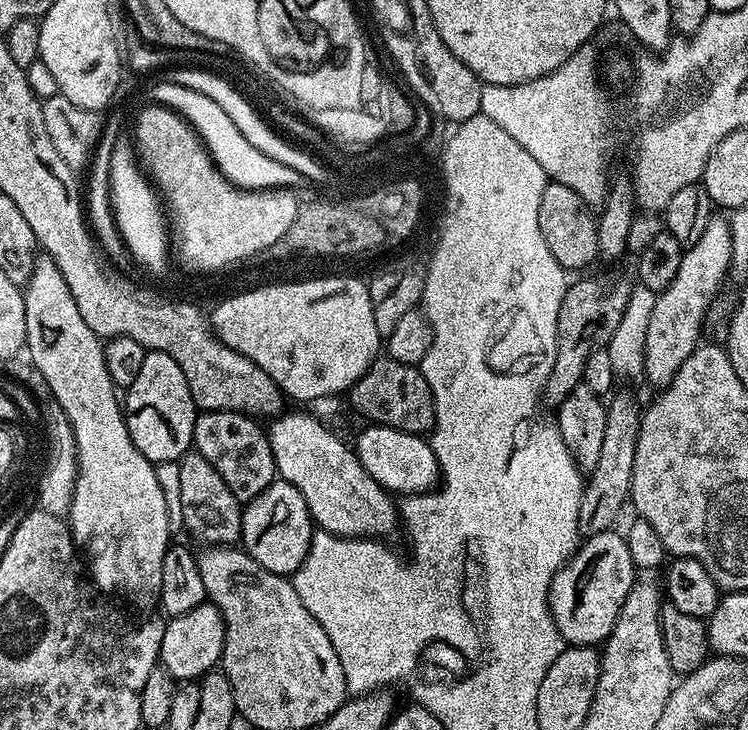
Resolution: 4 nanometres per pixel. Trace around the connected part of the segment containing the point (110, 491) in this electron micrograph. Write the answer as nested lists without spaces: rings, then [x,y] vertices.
[[[37,255],[34,270],[24,285],[23,293],[26,306],[26,352],[29,352],[35,366],[33,369],[44,378],[47,391],[52,391],[60,407],[57,409],[68,420],[76,443],[76,485],[66,517],[73,541],[86,557],[90,579],[101,593],[113,592],[116,596],[125,596],[130,603],[140,608],[148,608],[159,601],[162,558],[170,547],[168,507],[156,477],[156,465],[141,454],[138,446],[134,446],[128,423],[124,421],[124,409],[116,383],[106,370],[101,339],[83,321],[77,302],[52,258]]]

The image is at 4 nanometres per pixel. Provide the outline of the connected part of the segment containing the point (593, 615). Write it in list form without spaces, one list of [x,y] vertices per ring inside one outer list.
[[[616,530],[587,537],[550,582],[548,605],[568,646],[600,646],[608,639],[626,602],[626,594],[638,583],[638,569],[630,558],[623,535]]]

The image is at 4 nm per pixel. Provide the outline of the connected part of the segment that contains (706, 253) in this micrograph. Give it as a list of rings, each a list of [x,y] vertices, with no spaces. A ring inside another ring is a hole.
[[[713,218],[702,238],[685,247],[682,266],[678,266],[674,282],[657,295],[654,310],[650,313],[650,326],[646,326],[643,379],[649,380],[656,390],[667,388],[674,374],[678,374],[682,362],[686,362],[686,358],[690,358],[692,351],[701,343],[700,327],[704,324],[704,315],[715,302],[724,284],[724,275],[732,267],[731,226],[727,219]]]

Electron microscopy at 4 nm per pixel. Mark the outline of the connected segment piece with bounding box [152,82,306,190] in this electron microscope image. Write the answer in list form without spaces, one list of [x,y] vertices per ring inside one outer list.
[[[157,82],[152,88],[152,96],[157,105],[172,109],[173,112],[183,116],[189,126],[200,135],[200,141],[208,150],[216,169],[226,177],[232,184],[237,184],[239,188],[300,188],[305,185],[304,176],[296,170],[290,170],[282,162],[262,154],[262,150],[257,150],[255,146],[250,146],[246,142],[242,130],[234,126],[233,120],[214,102],[214,98],[206,98],[206,94],[198,94],[194,90],[186,90],[186,86],[174,86]]]

